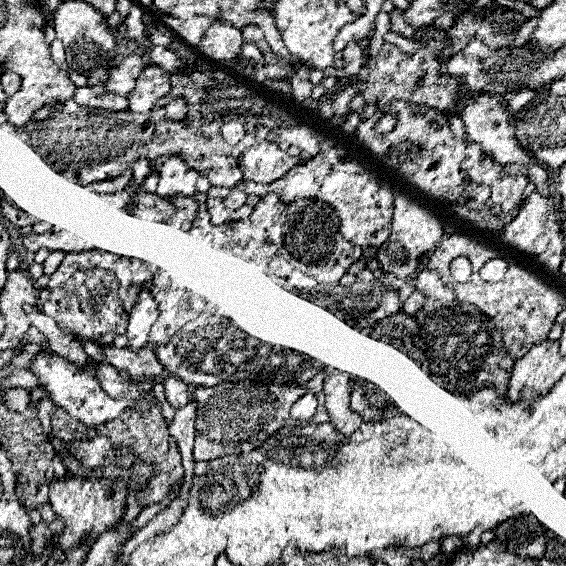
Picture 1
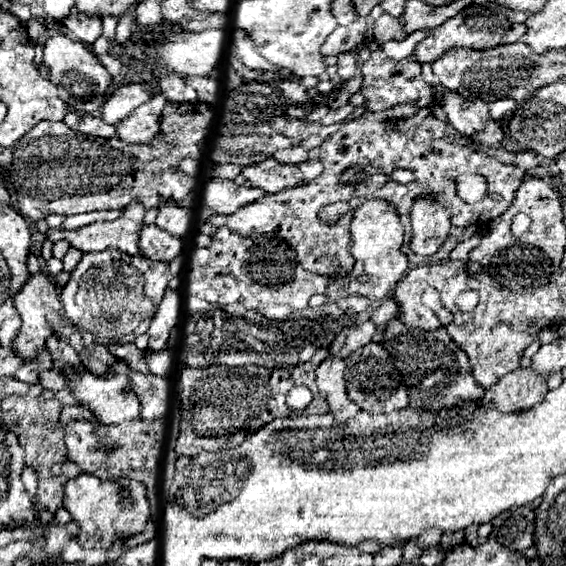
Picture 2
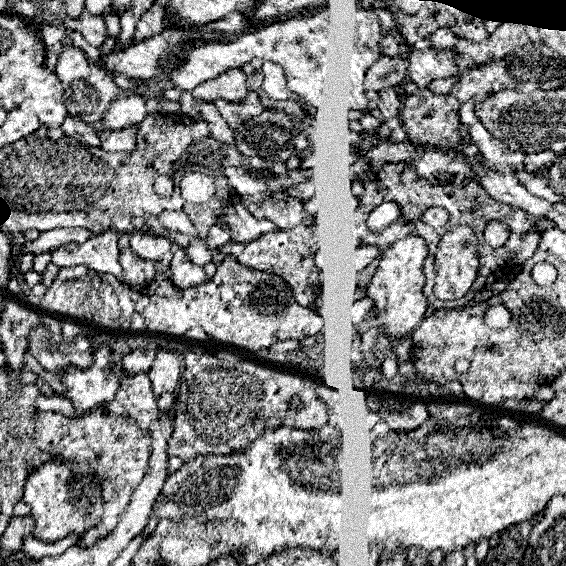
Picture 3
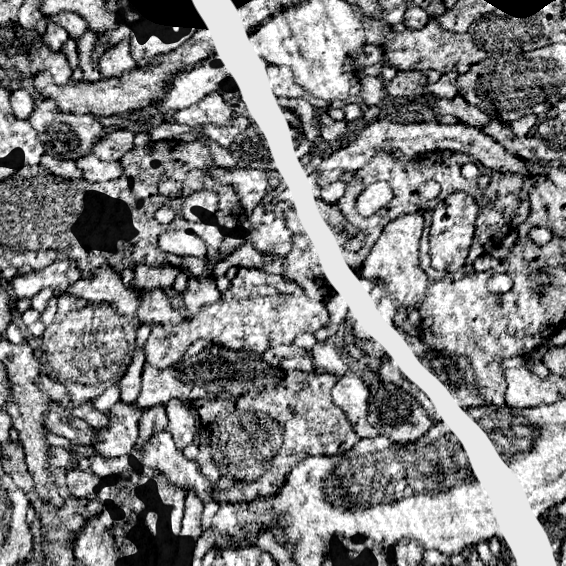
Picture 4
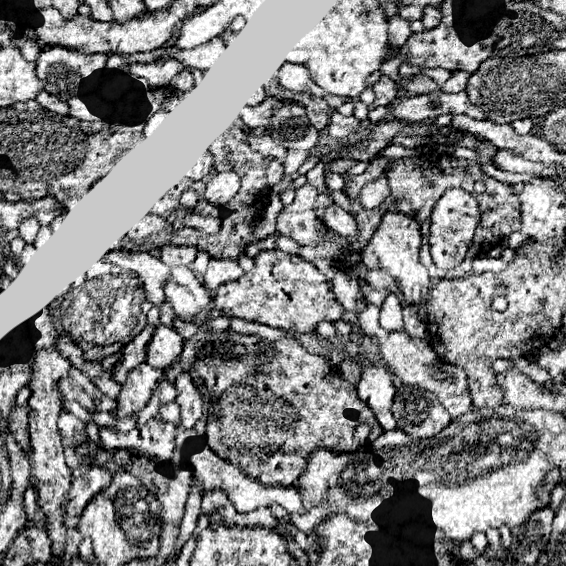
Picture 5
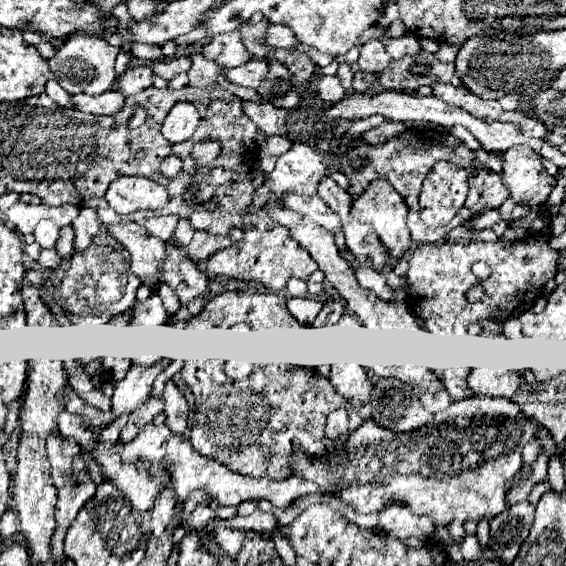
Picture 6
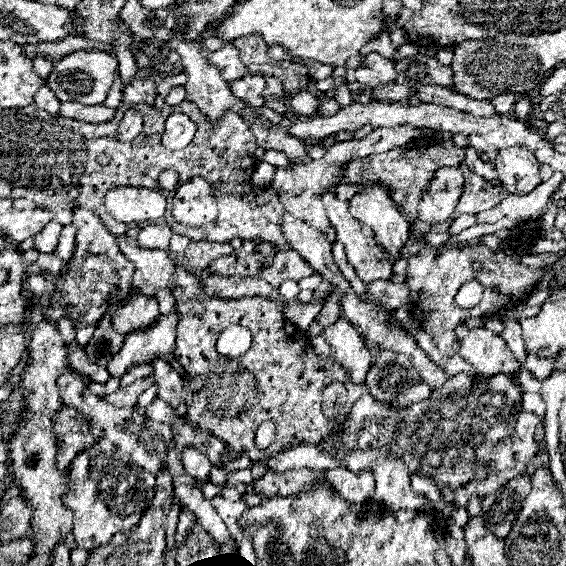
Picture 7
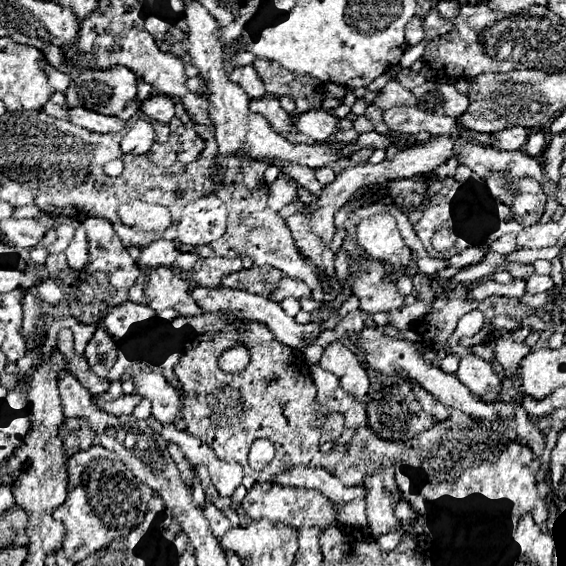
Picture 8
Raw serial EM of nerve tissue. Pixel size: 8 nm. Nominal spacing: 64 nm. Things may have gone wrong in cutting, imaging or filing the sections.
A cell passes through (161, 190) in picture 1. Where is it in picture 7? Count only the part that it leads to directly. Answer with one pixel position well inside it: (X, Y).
(152, 237)

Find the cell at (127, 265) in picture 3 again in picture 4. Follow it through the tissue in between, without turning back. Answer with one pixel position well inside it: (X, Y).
(157, 310)

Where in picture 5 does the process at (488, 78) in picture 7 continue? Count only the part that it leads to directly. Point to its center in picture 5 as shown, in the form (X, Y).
(507, 90)

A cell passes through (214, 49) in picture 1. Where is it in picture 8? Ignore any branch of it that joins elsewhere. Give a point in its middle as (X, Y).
(246, 78)

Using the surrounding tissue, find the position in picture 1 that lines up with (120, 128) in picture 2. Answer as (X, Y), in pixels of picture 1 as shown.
(127, 96)

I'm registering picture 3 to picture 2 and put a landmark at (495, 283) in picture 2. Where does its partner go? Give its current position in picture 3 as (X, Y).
(516, 333)

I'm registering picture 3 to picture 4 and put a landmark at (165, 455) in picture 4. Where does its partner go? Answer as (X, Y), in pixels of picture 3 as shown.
(141, 407)

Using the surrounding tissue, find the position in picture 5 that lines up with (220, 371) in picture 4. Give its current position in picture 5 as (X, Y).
(237, 345)

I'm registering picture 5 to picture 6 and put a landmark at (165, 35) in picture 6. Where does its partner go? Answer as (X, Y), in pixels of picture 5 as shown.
(150, 43)

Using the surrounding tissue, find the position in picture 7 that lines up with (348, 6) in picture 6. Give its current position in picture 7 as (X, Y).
(344, 19)

